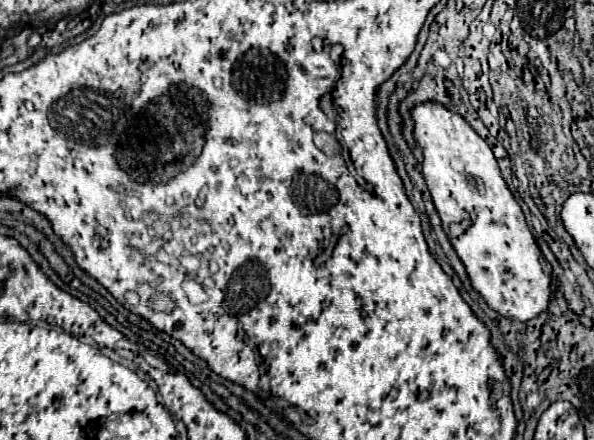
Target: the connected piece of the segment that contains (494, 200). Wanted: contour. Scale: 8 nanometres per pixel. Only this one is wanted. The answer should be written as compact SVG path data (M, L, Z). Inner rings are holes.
M426 100L412 108L414 140L422 148L422 176L432 194L434 206L448 232L452 222L468 220L470 226L450 242L462 260L472 288L486 304L504 318L532 320L548 308L552 266L542 256L524 220L524 214L500 176L490 146L460 116L444 104Z

